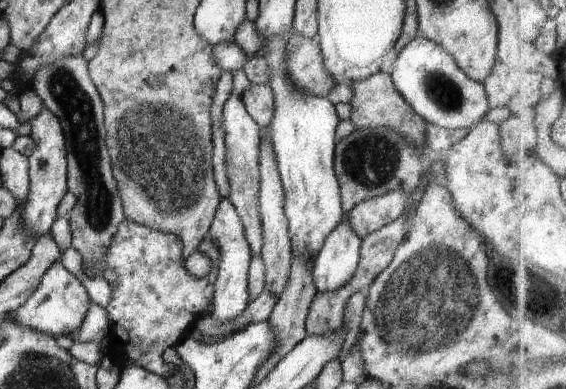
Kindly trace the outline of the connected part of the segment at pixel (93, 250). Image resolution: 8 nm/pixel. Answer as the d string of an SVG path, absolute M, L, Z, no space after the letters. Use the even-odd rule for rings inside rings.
M83 54L80 56L66 56L58 58L36 74L36 80L32 82L31 88L40 96L47 110L58 118L64 138L66 141L66 158L67 158L67 177L68 190L76 196L76 204L67 214L69 225L72 231L71 245L81 255L81 269L86 276L88 268L96 268L104 262L106 252L112 244L114 234L118 232L118 226L125 219L122 210L122 199L118 192L118 184L114 180L112 165L110 162L110 153L106 144L106 125L104 116L104 104L96 90L96 86L90 80L88 70L88 61Z

